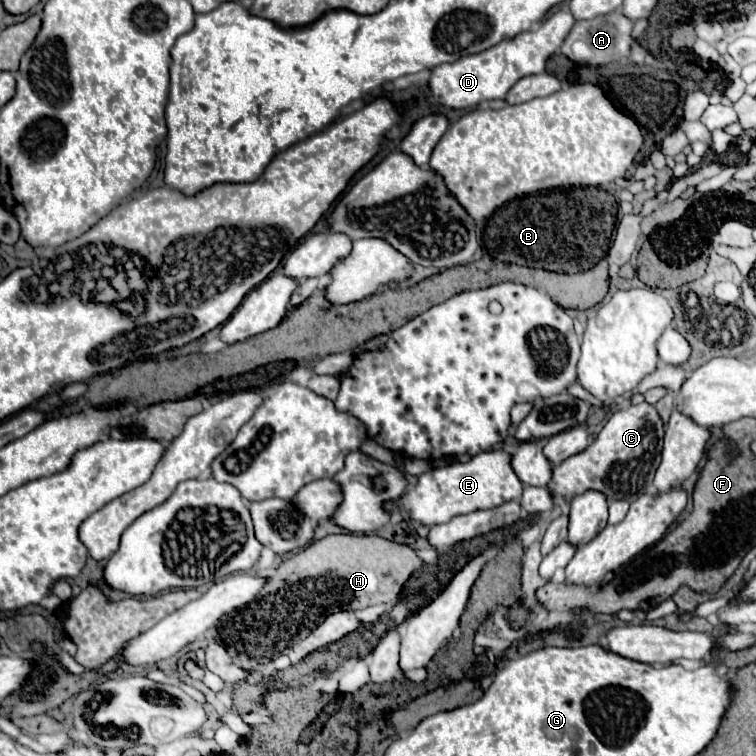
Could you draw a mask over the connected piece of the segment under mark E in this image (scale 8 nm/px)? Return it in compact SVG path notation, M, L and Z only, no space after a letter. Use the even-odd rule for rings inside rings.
M483 451L475 455L469 463L451 463L419 475L419 481L413 489L405 491L395 501L383 503L383 507L389 513L399 511L409 521L433 527L447 523L455 515L465 515L479 509L493 509L501 503L519 499L521 491L523 485L511 469L511 455L505 451Z

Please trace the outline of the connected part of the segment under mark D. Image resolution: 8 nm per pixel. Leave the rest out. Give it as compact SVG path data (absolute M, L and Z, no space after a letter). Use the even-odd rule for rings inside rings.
M557 11L551 17L543 19L535 29L517 35L515 39L501 41L499 45L481 51L477 55L461 57L455 63L439 65L431 69L429 93L431 99L449 109L471 109L481 101L503 99L507 91L525 75L537 75L545 71L547 59L559 51L565 35L571 31L575 19L569 11Z

